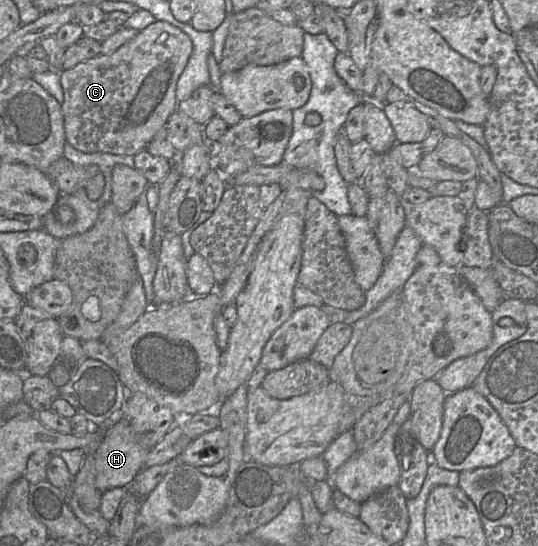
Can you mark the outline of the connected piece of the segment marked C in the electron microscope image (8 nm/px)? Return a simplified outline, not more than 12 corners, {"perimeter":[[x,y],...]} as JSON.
{"perimeter":[[156,20],[60,71],[66,142],[134,156],[192,50]]}

